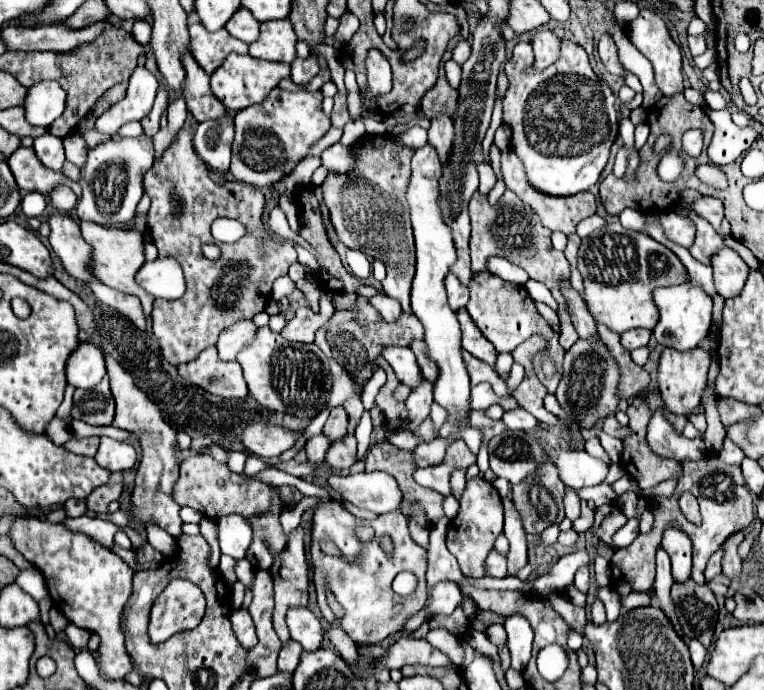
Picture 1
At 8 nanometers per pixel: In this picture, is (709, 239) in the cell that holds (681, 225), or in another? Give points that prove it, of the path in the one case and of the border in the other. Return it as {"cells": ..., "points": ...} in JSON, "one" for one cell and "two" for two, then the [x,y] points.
{"cells":"two","points":[[678,210],[682,216],[689,216],[696,225],[696,236],[693,245],[689,249]]}

